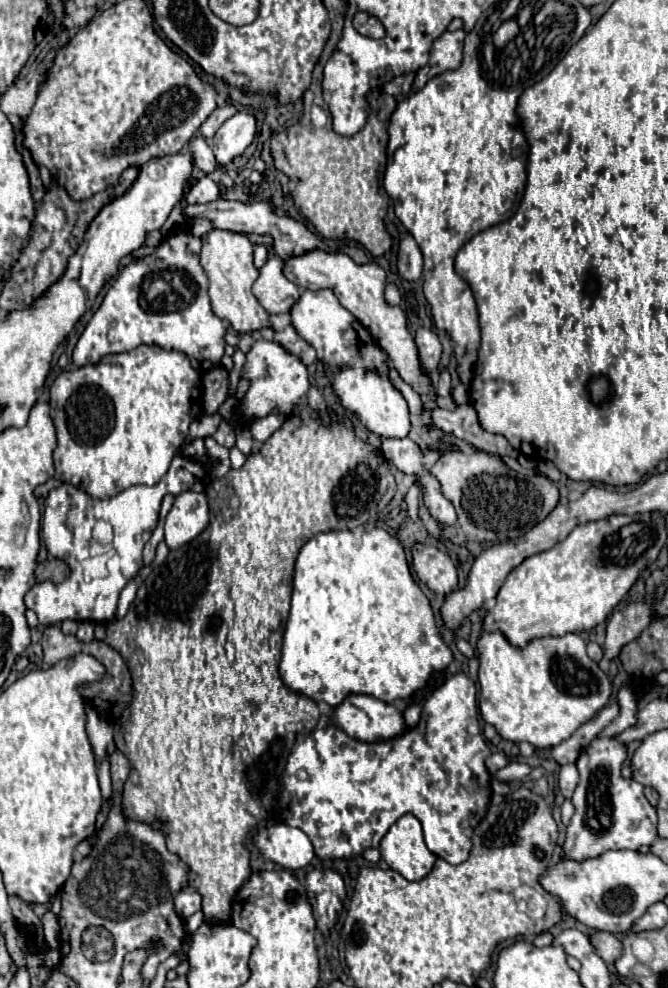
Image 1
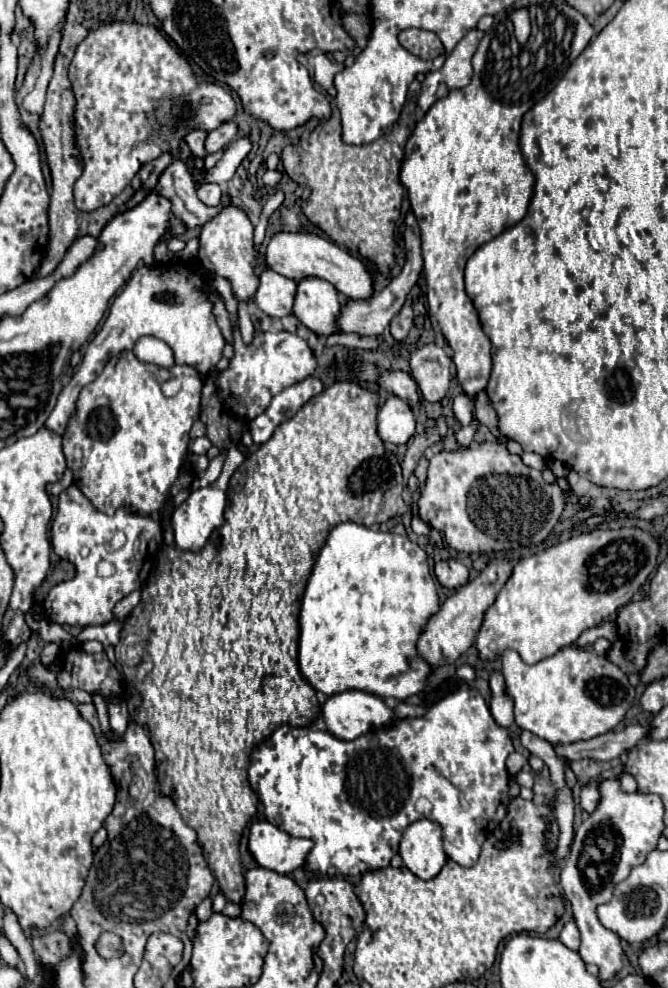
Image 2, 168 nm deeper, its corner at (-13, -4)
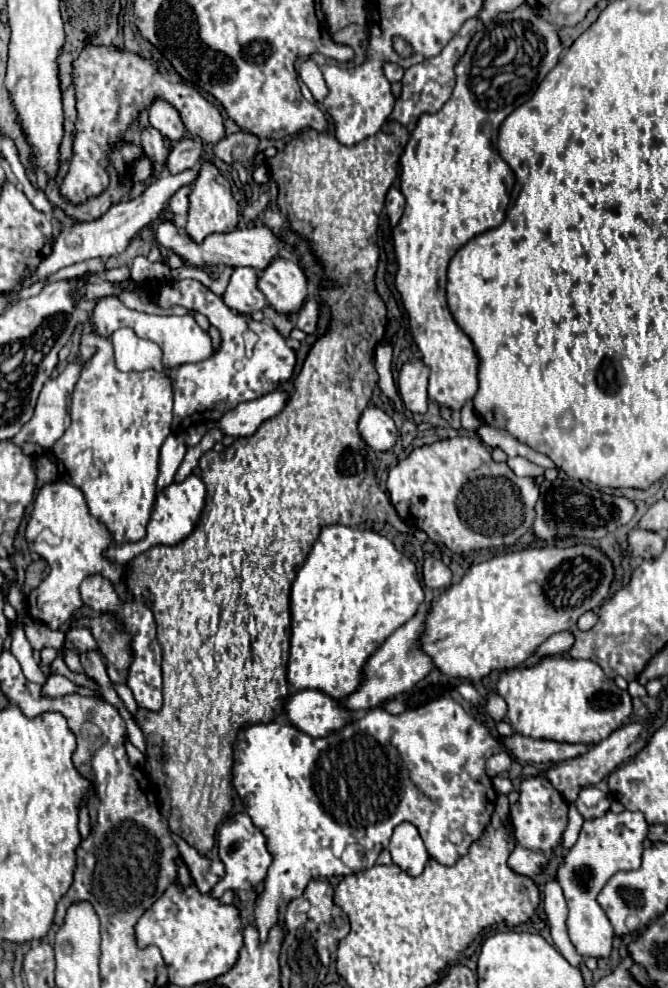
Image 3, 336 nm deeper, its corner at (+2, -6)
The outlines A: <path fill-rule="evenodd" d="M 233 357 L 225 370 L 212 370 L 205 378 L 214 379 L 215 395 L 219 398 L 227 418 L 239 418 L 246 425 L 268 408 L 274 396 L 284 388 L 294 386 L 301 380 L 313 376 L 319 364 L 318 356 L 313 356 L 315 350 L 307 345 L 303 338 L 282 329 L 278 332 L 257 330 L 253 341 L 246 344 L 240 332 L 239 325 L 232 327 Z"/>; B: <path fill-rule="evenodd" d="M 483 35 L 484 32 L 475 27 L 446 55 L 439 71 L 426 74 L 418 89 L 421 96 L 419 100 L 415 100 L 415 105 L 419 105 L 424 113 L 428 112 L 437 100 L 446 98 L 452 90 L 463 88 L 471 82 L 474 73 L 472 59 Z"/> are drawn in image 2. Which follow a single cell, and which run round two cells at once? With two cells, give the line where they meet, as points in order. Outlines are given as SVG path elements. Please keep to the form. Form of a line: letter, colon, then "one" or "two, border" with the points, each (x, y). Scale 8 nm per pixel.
A: one
B: one

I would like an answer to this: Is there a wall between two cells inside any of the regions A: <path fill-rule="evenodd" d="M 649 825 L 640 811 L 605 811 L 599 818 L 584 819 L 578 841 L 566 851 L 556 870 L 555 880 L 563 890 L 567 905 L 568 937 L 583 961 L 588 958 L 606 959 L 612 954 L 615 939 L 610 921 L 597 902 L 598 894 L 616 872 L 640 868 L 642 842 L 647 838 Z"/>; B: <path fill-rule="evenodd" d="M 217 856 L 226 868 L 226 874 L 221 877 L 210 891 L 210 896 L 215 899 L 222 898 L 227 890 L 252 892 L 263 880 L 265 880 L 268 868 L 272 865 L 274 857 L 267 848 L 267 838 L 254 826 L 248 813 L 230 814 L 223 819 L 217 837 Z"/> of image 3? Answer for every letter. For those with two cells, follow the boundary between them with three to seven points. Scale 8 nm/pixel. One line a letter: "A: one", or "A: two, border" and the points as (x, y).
A: one
B: one

